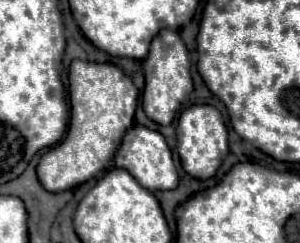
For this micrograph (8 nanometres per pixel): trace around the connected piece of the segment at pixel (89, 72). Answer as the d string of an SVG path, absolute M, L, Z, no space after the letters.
M72 61L70 79L70 129L66 139L42 155L38 179L46 191L58 193L90 181L116 155L126 129L134 123L138 89L120 67L112 63Z

